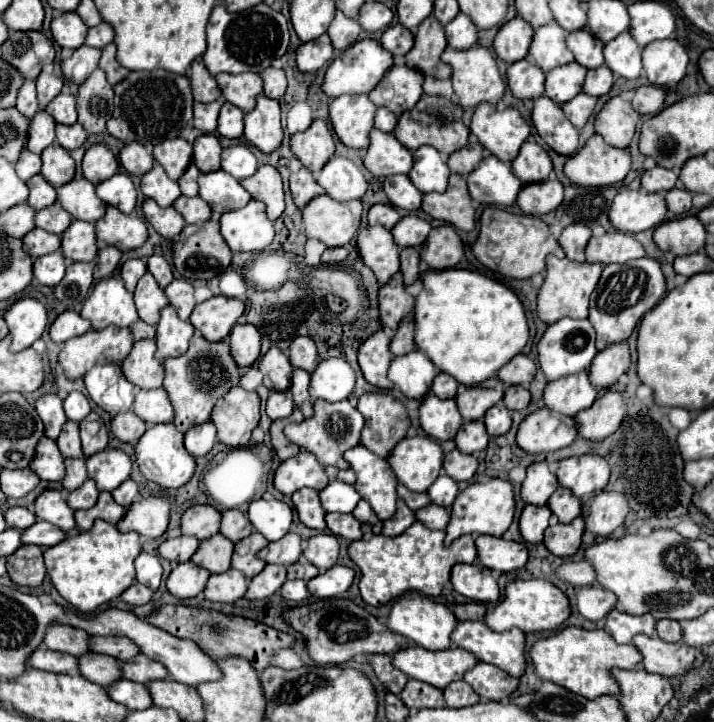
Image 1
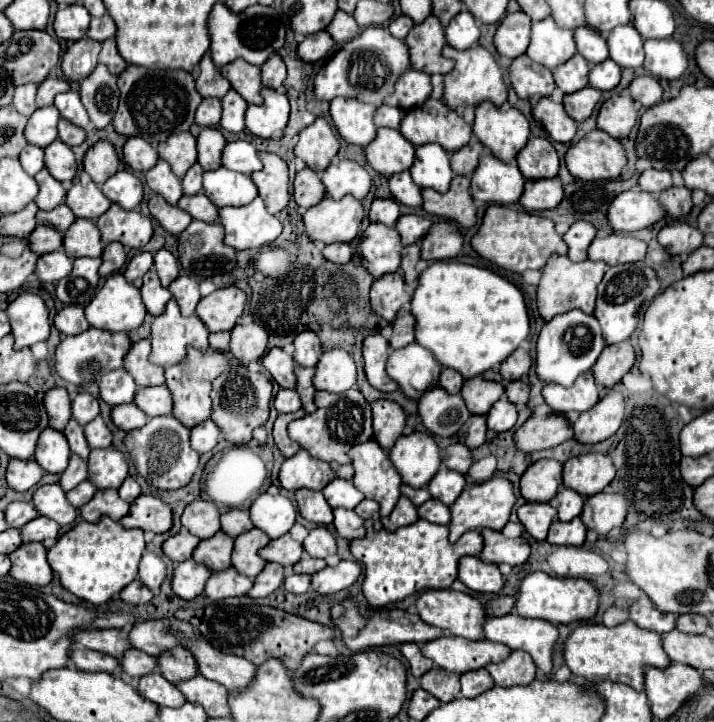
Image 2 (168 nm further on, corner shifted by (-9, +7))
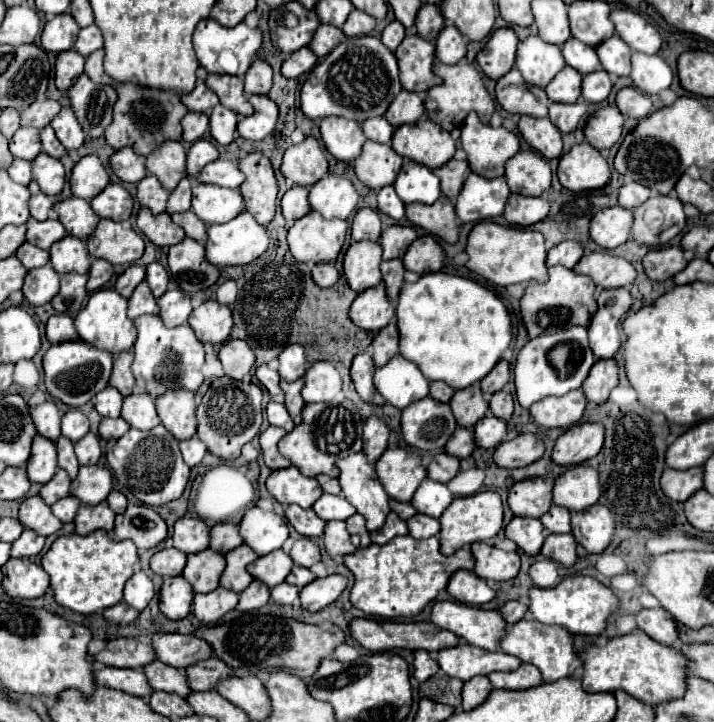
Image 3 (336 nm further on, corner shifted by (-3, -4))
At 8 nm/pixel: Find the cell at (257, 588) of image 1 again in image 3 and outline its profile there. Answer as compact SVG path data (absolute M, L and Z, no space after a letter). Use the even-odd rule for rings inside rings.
M254 579L252 583L250 583L250 587L246 587L242 593L240 593L240 601L238 601L238 611L252 611L252 609L260 609L260 607L264 607L266 603L268 603L268 599L270 599L270 589L262 583L262 581L258 581L258 579Z

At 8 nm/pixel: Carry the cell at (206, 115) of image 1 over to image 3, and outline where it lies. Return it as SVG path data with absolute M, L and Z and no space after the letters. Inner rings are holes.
M188 113L182 119L182 141L198 141L204 137L204 133L208 131L208 115L206 113Z

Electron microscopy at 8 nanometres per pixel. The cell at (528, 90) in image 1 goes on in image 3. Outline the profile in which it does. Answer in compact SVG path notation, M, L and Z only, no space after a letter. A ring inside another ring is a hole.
M518 69L508 71L496 83L496 101L508 113L548 117L548 97L544 89L528 85Z

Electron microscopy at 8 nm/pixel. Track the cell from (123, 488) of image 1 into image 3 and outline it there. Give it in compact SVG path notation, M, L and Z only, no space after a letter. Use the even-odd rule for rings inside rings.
M112 491L106 501L108 501L108 505L110 505L110 509L112 509L114 513L126 511L126 497L124 497L120 491Z

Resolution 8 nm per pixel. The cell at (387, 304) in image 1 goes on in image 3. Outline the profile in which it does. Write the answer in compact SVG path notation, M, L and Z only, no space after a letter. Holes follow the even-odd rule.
M380 283L376 287L362 291L350 305L348 317L352 319L354 325L358 325L364 331L374 333L386 327L394 317L394 307L388 303L384 285Z

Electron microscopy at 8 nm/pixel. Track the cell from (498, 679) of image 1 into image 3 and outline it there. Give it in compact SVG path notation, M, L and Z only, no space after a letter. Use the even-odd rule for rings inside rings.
M522 663L516 671L512 673L490 673L488 675L492 687L500 689L530 689L542 683L542 675L538 667Z

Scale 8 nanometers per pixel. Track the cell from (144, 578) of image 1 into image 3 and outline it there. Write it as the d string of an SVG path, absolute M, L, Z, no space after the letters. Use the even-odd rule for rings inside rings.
M136 571L124 587L124 603L128 607L142 611L150 603L152 597L154 597L154 585L152 585L150 577L142 571Z

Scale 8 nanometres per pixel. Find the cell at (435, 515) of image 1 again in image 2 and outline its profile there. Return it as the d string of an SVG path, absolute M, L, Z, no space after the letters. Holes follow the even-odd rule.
M436 498L418 506L418 514L420 514L420 518L434 522L434 524L448 524L450 522L450 508Z

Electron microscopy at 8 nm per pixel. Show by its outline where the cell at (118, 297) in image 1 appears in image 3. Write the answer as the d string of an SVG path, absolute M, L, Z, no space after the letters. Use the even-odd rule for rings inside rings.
M100 289L100 291L92 293L86 307L74 319L78 337L102 351L110 351L112 355L130 351L136 335L134 335L134 323L126 315L126 307L128 307L128 301L122 295L118 295L118 291L114 291L114 289Z

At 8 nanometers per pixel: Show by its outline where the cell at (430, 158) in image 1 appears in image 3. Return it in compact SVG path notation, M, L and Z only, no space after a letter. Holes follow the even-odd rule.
M404 161L402 171L394 181L394 189L404 203L434 203L440 197L438 177L432 169L414 161Z

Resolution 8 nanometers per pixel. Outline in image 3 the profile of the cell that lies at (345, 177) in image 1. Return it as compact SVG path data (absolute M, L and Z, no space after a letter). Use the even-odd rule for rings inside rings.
M324 175L310 187L308 201L312 211L318 211L324 219L350 219L350 215L356 211L358 193L346 177Z

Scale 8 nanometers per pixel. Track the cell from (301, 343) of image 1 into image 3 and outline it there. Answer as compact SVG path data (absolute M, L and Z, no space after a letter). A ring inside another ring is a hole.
M290 345L282 351L282 355L278 355L280 367L278 373L282 379L286 381L296 381L300 377L304 377L306 373L306 355L304 355L304 347L302 345Z

